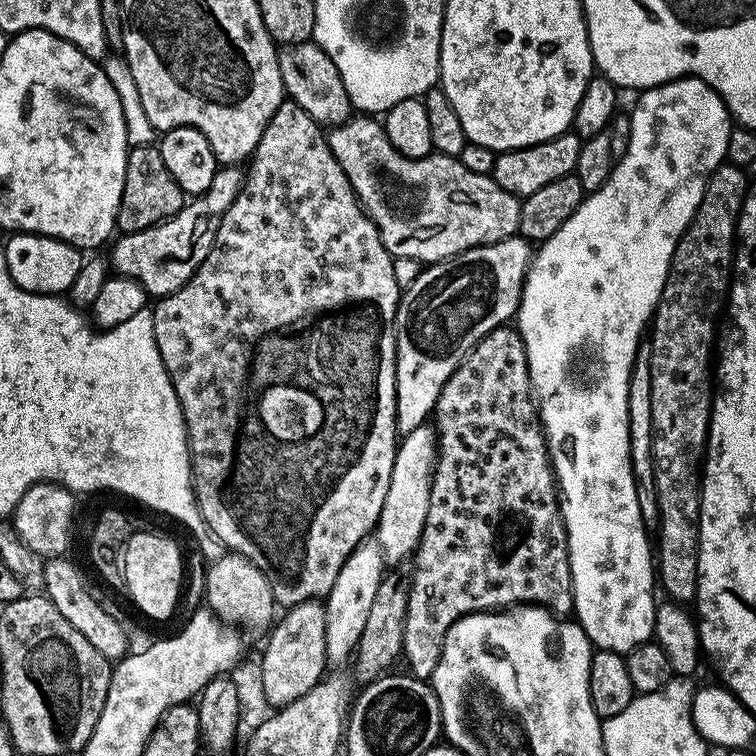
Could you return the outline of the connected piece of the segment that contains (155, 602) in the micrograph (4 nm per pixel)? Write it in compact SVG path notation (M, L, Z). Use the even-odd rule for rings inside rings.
M133 531L126 546L125 589L132 600L152 620L168 620L176 603L180 600L180 583L184 580L184 560L180 557L180 548L168 536L159 536L156 532Z

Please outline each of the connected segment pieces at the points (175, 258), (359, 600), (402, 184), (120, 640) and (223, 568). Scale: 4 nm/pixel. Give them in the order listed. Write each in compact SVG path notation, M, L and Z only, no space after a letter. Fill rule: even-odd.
M221 167L214 174L214 182L210 182L210 190L189 199L178 214L146 230L123 233L119 237L121 240L112 248L111 267L119 275L140 283L149 297L169 296L179 290L196 273L198 266L202 266L206 254L210 254L218 226L240 193L244 177L245 173L239 167Z
M375 542L358 545L350 554L350 558L346 558L342 570L338 570L338 578L323 601L326 618L326 658L333 669L343 669L343 664L353 659L358 642L362 638L362 630L366 626L366 617L370 614L370 605L374 602L374 594L378 594L380 579L385 571L384 555L380 553L380 546Z
M356 114L345 124L335 125L327 133L327 138L334 158L338 158L350 186L356 191L356 197L380 231L382 242L393 258L401 261L421 260L419 263L427 266L477 248L479 244L497 244L519 233L521 197L502 190L502 186L498 186L491 176L466 170L457 157L433 154L417 160L406 158L398 154L394 146L390 146L390 138L386 138L383 123L368 114Z
M64 556L45 559L43 595L47 596L50 602L54 602L58 614L62 614L62 618L66 618L66 622L70 622L70 626L74 626L78 634L83 634L86 642L90 642L90 646L94 646L98 654L105 656L109 662L115 662L129 651L128 636L124 633L123 626L92 597L92 592L88 589L88 584L84 581L79 566L68 559Z
M233 551L219 556L207 567L208 577L204 580L204 592L208 595L209 605L207 604L207 607L212 615L237 629L249 628L252 632L262 631L261 633L263 633L273 623L278 612L276 599L270 590L270 582L266 582L266 574L262 570L258 570L258 566L254 566L254 562L250 562L245 556L240 556Z

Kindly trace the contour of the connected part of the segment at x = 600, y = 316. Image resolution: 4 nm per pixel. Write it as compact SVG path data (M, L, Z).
M685 76L672 80L669 84L660 84L657 88L650 88L639 93L640 101L636 109L630 112L630 146L624 156L613 163L612 172L599 189L585 195L584 201L562 222L562 227L556 233L550 234L535 249L532 263L524 276L524 289L520 295L520 307L514 317L514 327L520 333L522 342L526 346L526 362L534 399L538 405L540 422L544 425L544 439L548 442L548 456L552 460L552 473L556 475L556 487L560 501L560 519L564 521L566 538L568 539L568 557L570 558L570 578L572 579L572 593L574 594L575 623L588 635L588 640L605 652L619 652L626 654L634 650L639 644L647 644L655 633L655 614L658 597L652 593L654 584L654 548L648 544L649 529L644 526L644 519L638 506L636 493L636 479L632 473L630 462L630 430L628 429L628 411L626 398L630 394L630 374L634 366L634 358L638 346L642 342L643 334L652 323L656 315L656 307L665 299L664 287L669 287L670 273L673 271L672 259L676 256L676 247L680 239L685 239L686 233L692 227L692 219L702 202L702 194L708 185L708 177L719 164L725 163L728 154L728 139L734 127L734 121L728 115L728 108L722 98L706 82L697 80L694 76Z

